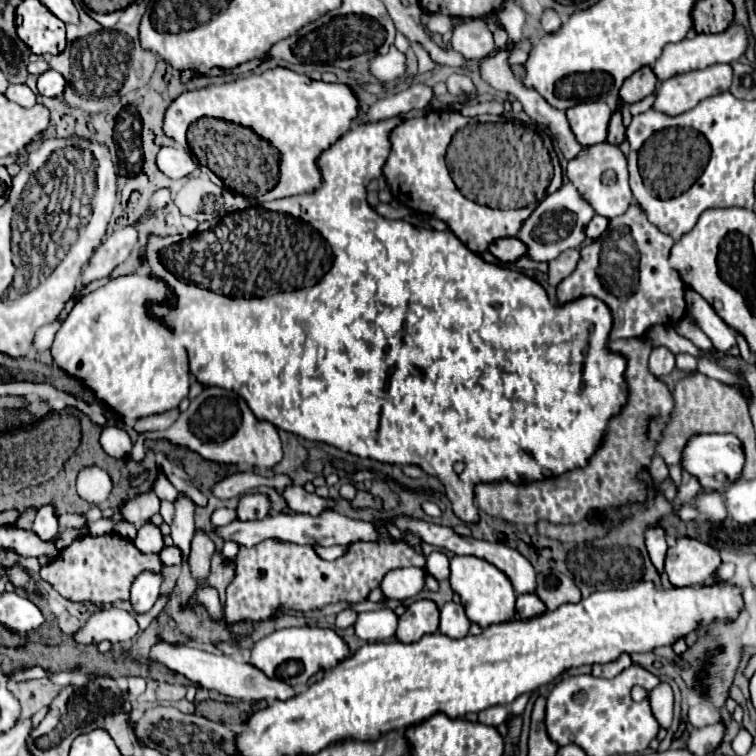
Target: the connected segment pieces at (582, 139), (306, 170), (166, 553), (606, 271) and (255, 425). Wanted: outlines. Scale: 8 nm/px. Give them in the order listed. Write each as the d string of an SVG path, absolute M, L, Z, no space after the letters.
M586 102L566 110L570 128L580 144L594 146L606 140L612 110L604 102Z
M274 68L222 86L212 84L202 90L180 94L166 110L164 132L187 147L188 126L204 116L232 120L234 124L252 128L260 138L276 146L282 158L280 184L272 192L258 196L260 202L268 202L318 190L322 184L322 174L316 162L318 156L350 130L358 112L358 98L348 84L316 82L286 68Z
M164 546L164 550L160 552L160 558L162 558L162 564L182 564L182 554L180 554L180 548L178 546Z
M632 204L626 214L610 220L608 230L590 246L580 250L576 270L558 284L558 302L570 302L580 296L596 296L608 304L614 316L610 340L640 338L650 326L674 326L686 314L684 282L668 264L674 240L648 222L646 214Z
M206 386L202 394L192 400L190 408L182 412L168 430L154 434L154 438L166 438L178 446L186 446L198 452L206 460L220 464L244 462L256 468L272 468L282 458L282 446L276 426L266 420L258 420L248 408L246 400L240 398L236 392L218 386Z

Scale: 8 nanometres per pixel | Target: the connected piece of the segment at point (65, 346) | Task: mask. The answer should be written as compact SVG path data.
M154 274L118 276L74 304L50 348L62 370L80 378L124 420L178 408L190 388L186 350L176 344L172 330L150 312L152 304L176 306L176 294L162 278Z

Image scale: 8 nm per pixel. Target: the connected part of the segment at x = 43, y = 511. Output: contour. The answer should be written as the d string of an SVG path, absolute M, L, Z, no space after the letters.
M42 506L38 510L36 520L34 520L34 532L42 540L48 540L58 532L58 516L56 516L56 508L54 506Z

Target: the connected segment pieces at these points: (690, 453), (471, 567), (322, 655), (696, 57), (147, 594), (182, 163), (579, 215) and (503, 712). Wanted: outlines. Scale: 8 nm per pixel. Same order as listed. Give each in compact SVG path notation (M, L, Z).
M698 434L692 436L682 454L682 468L694 474L706 490L726 490L728 482L742 476L744 450L734 434Z
M454 556L450 560L450 586L460 596L470 622L476 622L480 628L496 622L508 622L514 618L516 592L508 576L490 562L484 562L476 556Z
M282 628L272 632L270 636L258 640L252 646L252 654L250 654L250 662L260 668L264 674L278 678L278 668L288 662L288 660L300 660L304 664L304 670L300 674L296 674L294 678L284 678L288 684L292 686L304 686L316 672L324 670L332 670L332 666L336 666L336 662L340 662L340 658L348 658L348 654L352 654L352 650L348 648L348 644L330 628Z
M730 26L726 32L722 34L696 34L696 38L692 40L682 40L682 42L676 42L676 44L668 44L664 46L660 58L656 60L656 64L652 66L658 82L664 82L676 74L686 74L686 72L692 72L692 70L702 70L702 68L708 68L716 62L734 62L738 60L744 50L748 46L748 36L746 36L746 30L742 26Z
M144 570L136 576L136 580L132 584L130 602L138 614L144 614L154 606L158 594L160 594L162 580L164 580L164 574L152 572L152 570Z
M176 146L160 148L156 164L158 164L160 172L164 172L170 178L184 178L196 168L196 162L194 162L190 150L176 148Z
M564 182L560 190L554 194L548 194L538 208L532 212L532 216L522 224L518 238L528 246L528 258L536 262L550 262L558 254L562 254L568 248L578 248L586 238L586 224L596 216L592 206L584 202L584 196L572 182Z
M492 706L478 714L478 720L488 726L500 726L508 720L508 706Z

